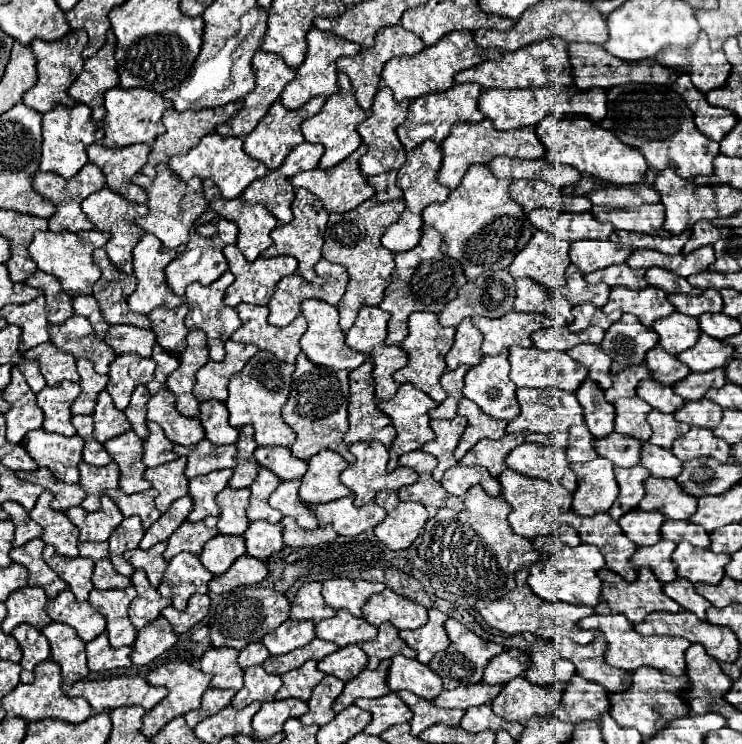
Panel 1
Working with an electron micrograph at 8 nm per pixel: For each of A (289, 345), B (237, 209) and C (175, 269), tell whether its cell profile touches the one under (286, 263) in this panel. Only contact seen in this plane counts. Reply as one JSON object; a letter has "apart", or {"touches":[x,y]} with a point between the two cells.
{"A":{"touches":[251,303]},"B":{"touches":[245,257]},"C":{"touches":[227,261]}}

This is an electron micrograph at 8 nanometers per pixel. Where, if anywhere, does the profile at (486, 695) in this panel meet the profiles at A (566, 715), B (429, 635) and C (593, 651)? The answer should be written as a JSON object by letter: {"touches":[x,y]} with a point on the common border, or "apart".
{"A":"apart","B":"apart","C":"apart"}

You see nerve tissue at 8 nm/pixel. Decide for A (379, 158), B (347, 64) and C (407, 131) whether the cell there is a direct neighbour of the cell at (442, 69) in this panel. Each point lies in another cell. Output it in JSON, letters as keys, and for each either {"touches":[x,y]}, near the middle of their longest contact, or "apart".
{"A":{"touches":[393,94]},"B":{"touches":[396,57]},"C":{"touches":[433,92]}}

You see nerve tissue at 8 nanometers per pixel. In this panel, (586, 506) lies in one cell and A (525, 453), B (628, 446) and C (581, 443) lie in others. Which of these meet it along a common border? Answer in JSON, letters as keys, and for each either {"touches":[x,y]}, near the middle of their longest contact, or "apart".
{"A":{"touches":[576,482]},"B":{"touches":[608,460]},"C":{"touches":[584,462]}}

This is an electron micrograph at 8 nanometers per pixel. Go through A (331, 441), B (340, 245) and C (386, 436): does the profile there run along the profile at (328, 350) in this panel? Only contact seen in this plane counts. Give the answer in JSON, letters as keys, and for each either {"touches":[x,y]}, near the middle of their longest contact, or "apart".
{"A":{"touches":[322,366]},"B":{"touches":[338,320]},"C":{"touches":[359,365]}}

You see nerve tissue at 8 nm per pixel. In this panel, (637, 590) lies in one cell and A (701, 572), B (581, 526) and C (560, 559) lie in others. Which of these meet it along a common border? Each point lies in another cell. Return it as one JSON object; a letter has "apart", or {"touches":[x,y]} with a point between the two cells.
{"A":"apart","B":{"touches":[620,575]},"C":{"touches":[601,581]}}

